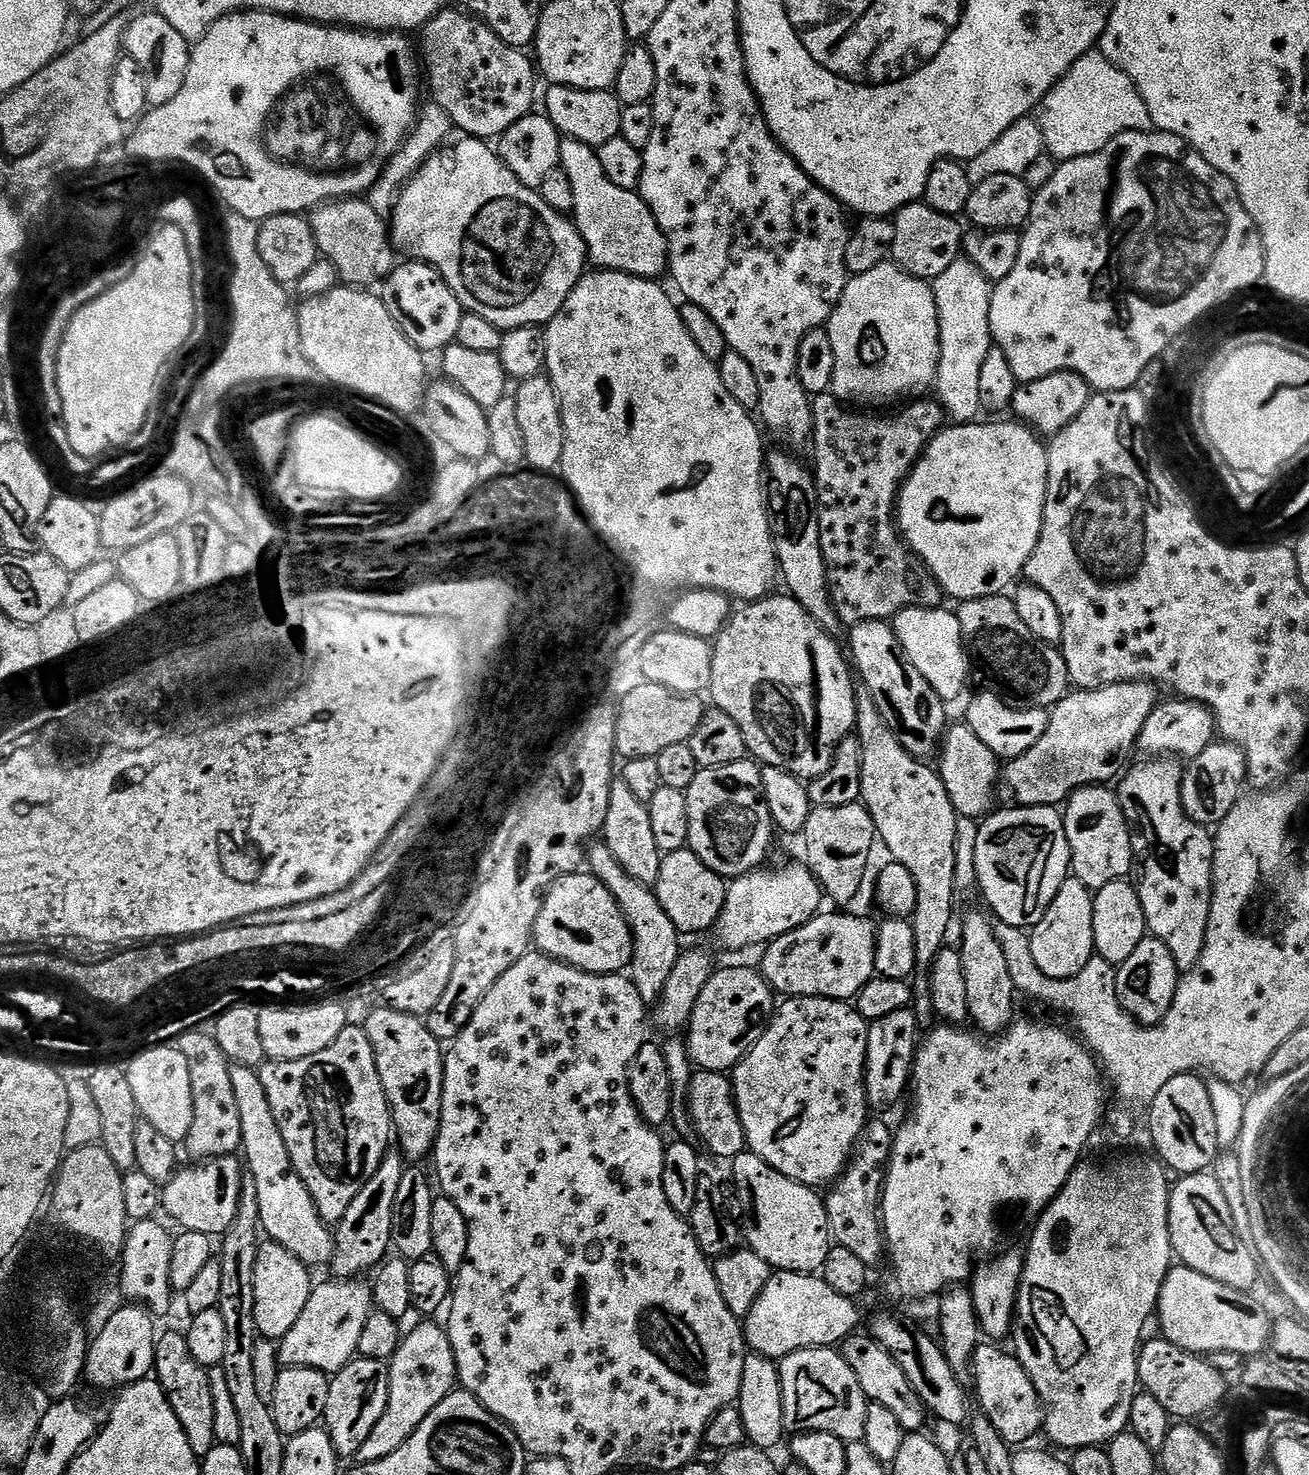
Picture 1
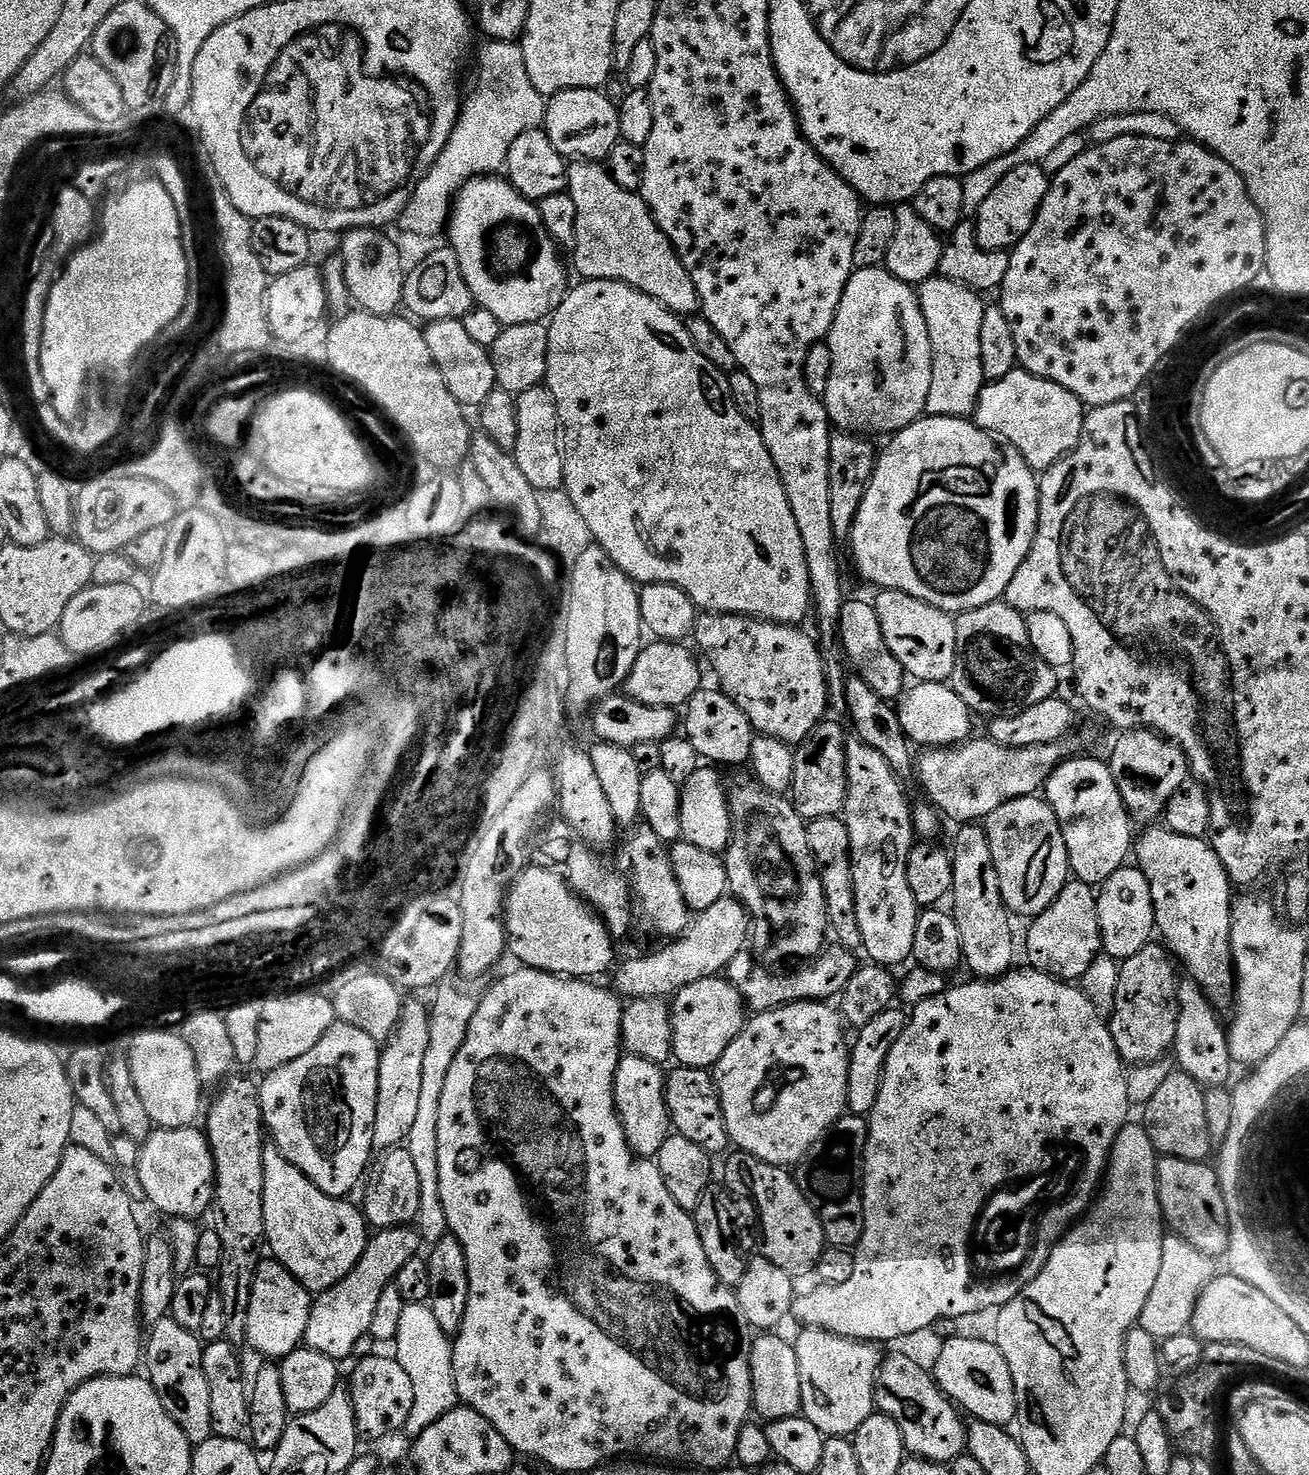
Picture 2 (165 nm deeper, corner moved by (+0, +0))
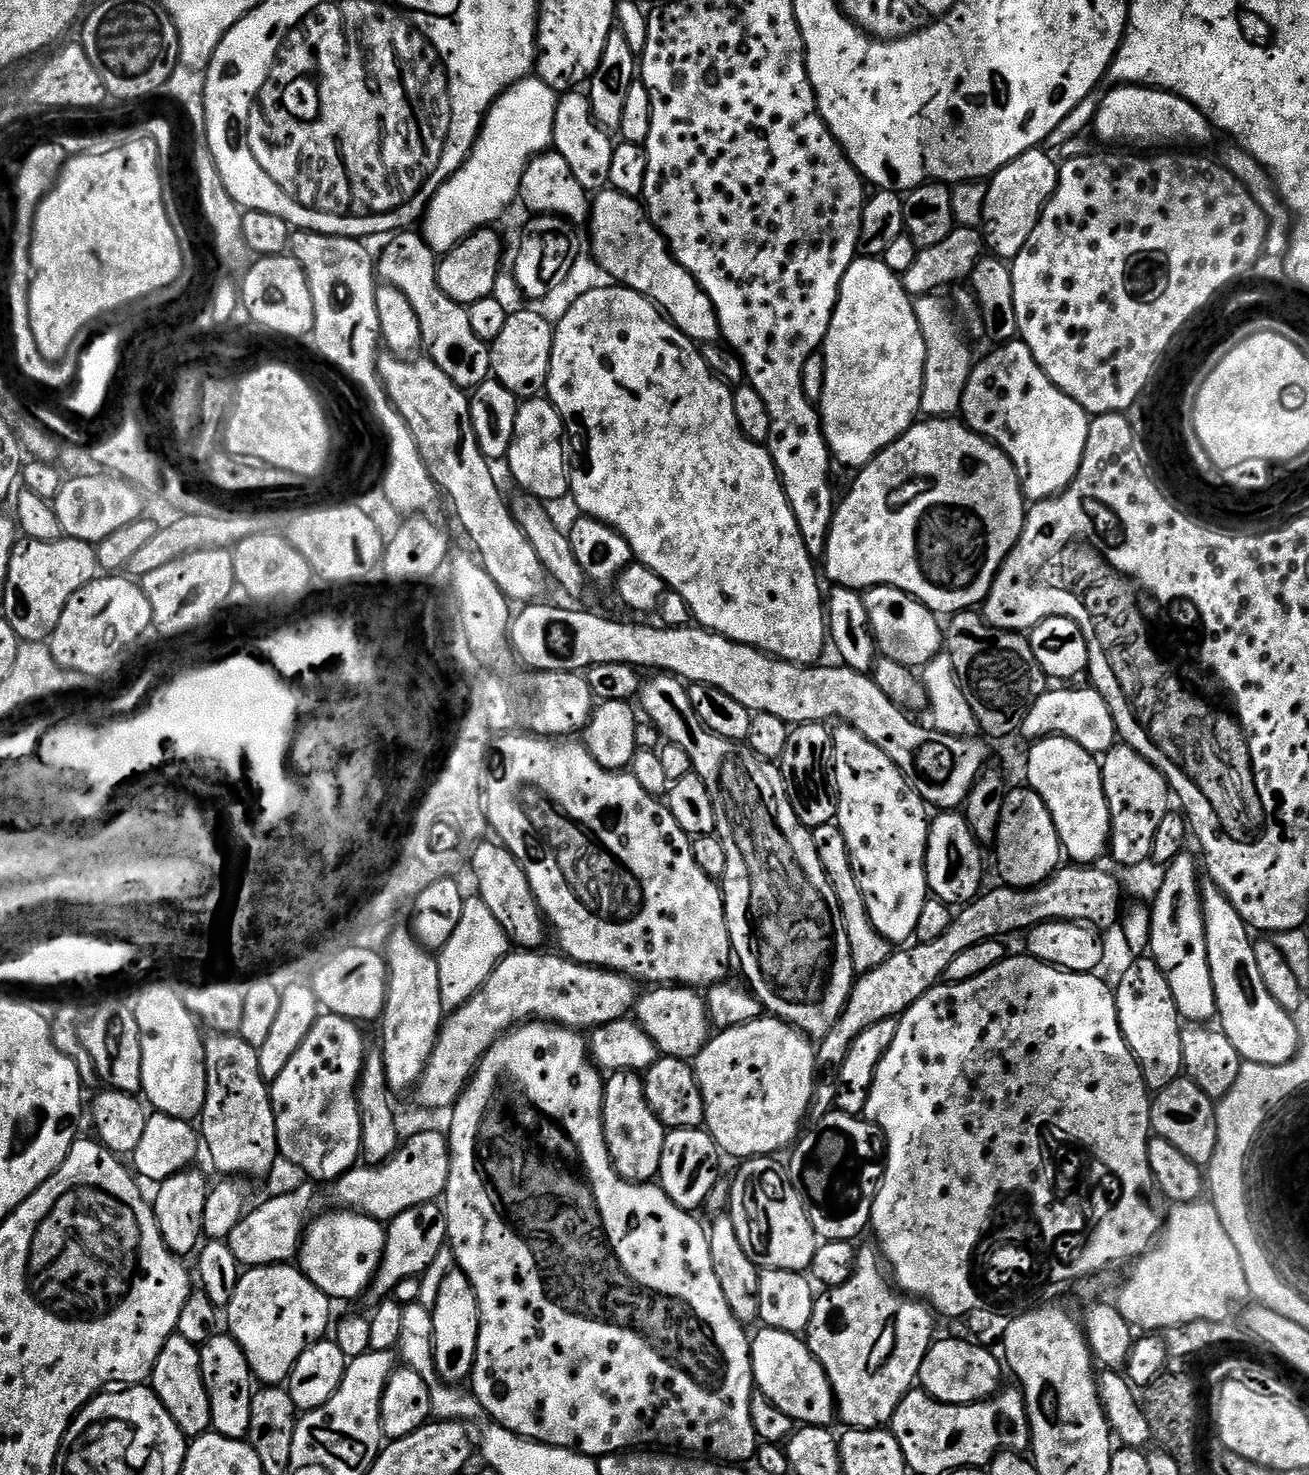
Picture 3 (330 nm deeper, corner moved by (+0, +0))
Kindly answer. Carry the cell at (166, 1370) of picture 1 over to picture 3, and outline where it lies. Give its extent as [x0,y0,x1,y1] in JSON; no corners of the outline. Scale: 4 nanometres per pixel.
[150,1334,211,1438]

